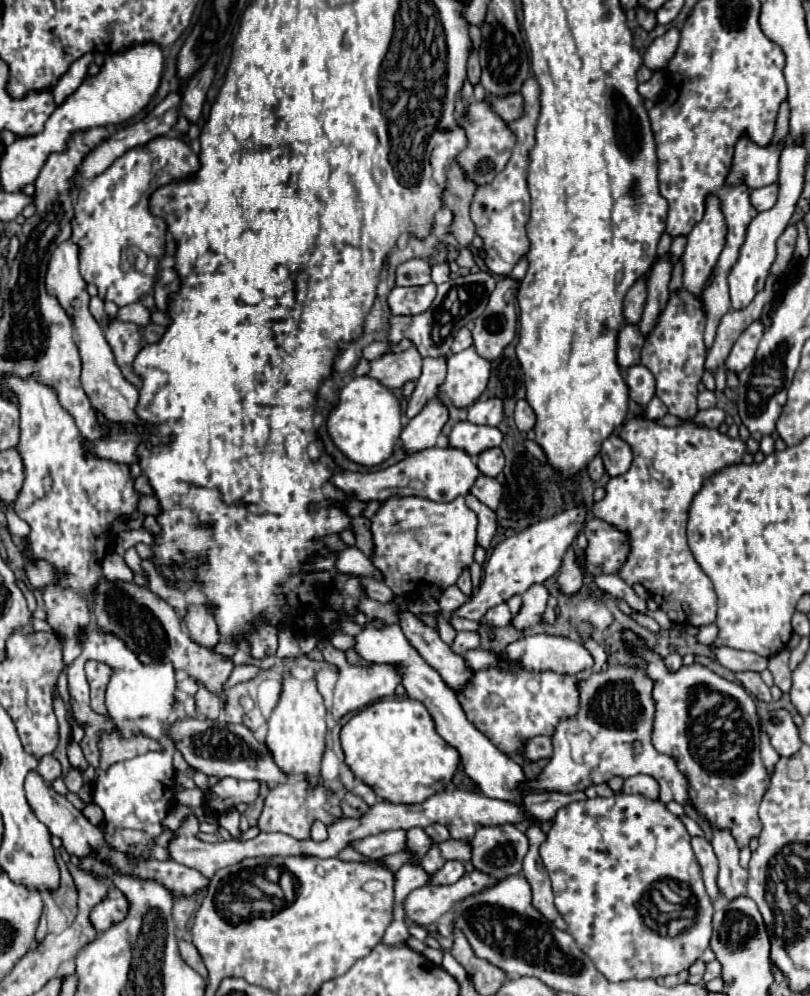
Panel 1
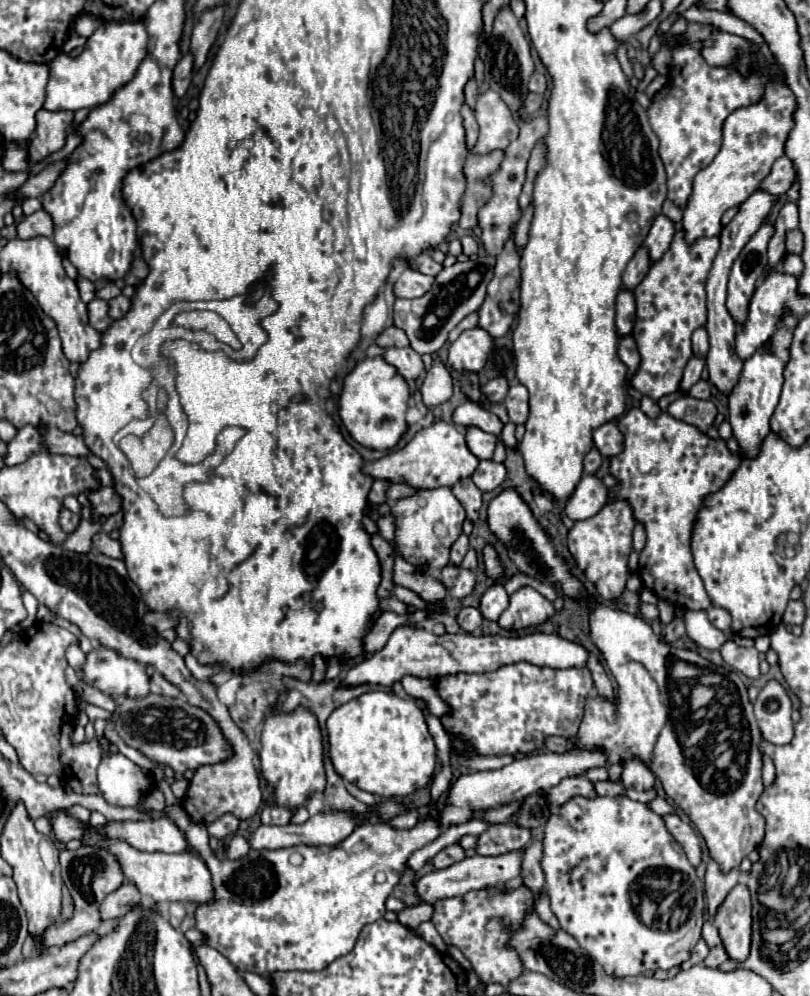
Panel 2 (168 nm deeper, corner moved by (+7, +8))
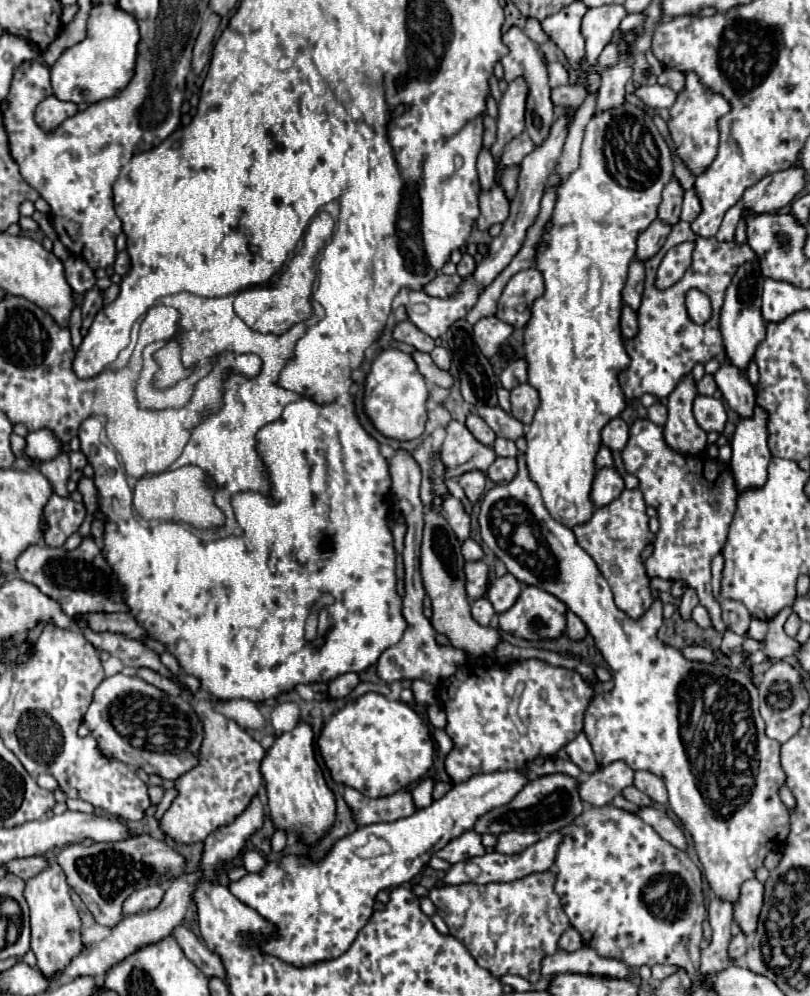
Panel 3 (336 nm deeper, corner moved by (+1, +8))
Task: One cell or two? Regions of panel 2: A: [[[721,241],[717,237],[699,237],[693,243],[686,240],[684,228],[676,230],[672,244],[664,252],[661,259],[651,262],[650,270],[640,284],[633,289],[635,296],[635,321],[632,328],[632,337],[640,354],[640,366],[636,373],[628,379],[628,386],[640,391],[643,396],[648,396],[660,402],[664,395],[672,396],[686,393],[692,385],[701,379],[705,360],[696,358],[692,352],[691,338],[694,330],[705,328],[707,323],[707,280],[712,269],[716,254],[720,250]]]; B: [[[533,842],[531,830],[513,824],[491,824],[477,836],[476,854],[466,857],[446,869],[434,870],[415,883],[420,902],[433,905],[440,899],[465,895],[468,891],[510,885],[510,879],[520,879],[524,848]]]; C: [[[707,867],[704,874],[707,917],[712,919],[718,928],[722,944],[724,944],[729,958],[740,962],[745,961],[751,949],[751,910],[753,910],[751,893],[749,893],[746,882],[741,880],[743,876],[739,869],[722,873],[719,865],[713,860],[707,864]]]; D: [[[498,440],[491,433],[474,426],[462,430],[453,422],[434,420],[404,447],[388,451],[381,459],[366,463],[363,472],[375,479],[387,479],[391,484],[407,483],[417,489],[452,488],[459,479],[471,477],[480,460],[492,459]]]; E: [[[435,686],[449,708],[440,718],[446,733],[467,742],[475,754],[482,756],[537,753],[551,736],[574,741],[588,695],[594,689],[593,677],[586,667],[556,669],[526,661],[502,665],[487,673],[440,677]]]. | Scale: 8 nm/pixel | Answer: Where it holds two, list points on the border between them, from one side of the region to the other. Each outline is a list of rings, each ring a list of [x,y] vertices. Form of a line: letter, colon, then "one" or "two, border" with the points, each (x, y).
A: two, border (693, 356), (683, 368), (679, 380), (679, 392)
B: two, border (523, 850), (502, 852), (498, 855), (476, 854)
C: two, border (740, 879), (727, 893), (712, 919)
D: two, border (463, 429), (467, 448), (479, 460)
E: one

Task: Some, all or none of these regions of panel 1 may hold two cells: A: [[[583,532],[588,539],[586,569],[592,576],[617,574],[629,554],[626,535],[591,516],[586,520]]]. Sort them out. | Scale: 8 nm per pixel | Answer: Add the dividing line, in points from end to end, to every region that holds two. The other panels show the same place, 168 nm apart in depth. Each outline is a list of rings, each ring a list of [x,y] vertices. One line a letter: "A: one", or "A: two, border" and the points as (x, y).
A: one

